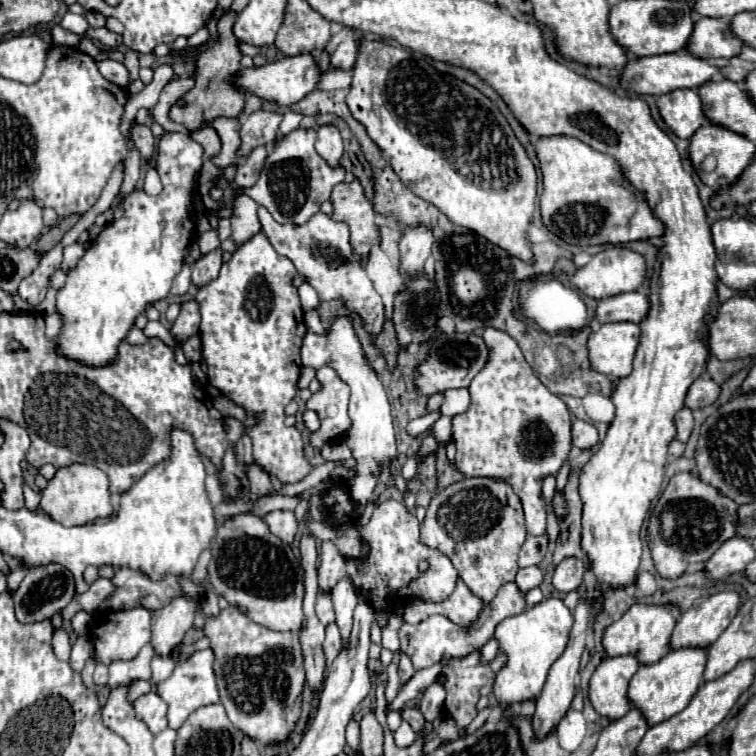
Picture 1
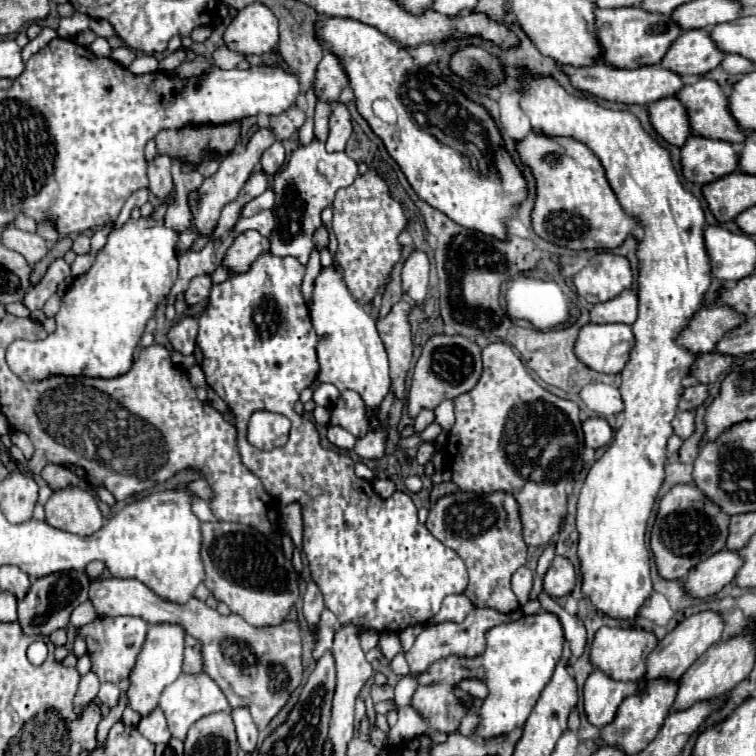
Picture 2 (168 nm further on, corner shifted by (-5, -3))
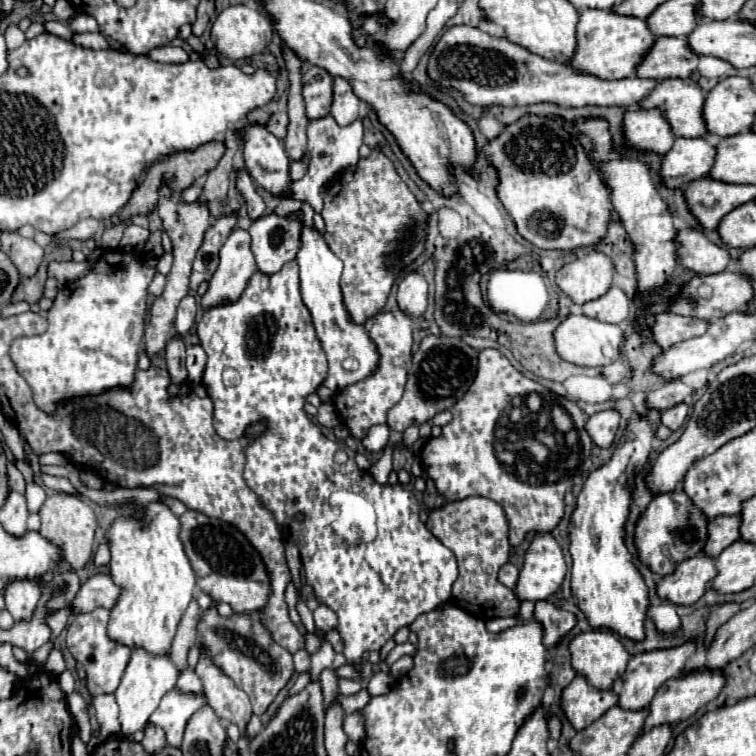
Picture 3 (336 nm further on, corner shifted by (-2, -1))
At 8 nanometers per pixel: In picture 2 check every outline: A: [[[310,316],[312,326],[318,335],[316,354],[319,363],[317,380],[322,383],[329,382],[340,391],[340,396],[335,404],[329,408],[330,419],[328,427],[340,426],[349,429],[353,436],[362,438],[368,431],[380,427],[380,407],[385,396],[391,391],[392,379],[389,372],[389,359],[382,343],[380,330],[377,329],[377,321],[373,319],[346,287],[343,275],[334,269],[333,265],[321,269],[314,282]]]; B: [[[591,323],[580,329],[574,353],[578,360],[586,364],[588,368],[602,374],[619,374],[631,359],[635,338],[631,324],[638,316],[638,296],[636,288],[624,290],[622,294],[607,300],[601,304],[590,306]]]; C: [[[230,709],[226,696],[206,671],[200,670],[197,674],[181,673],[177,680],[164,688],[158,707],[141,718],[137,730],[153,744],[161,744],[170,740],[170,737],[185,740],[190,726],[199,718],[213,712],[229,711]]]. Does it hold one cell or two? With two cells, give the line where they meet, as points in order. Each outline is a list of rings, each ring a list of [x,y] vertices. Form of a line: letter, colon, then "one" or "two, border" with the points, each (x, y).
A: two, border (340, 391), (351, 389), (358, 394), (363, 401), (364, 412), (368, 426), (371, 429)
B: two, border (591, 323), (621, 322), (630, 325)
C: two, border (158, 707), (163, 711), (171, 736)

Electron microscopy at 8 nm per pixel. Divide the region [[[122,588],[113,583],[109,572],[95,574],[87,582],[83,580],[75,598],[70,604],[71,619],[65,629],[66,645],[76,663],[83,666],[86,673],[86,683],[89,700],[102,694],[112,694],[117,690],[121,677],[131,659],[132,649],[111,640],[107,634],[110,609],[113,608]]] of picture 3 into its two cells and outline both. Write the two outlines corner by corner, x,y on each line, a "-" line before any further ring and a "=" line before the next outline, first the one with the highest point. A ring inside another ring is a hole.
109,572
95,574
87,582
83,580
75,598
70,604
71,616
93,612
98,607
113,608
122,588
113,583
=
98,607
93,612
71,616
66,631
66,645
76,663
83,666
86,673
86,683
89,700
102,694
112,694
117,690
121,677
131,659
132,649
111,640
107,634
110,609

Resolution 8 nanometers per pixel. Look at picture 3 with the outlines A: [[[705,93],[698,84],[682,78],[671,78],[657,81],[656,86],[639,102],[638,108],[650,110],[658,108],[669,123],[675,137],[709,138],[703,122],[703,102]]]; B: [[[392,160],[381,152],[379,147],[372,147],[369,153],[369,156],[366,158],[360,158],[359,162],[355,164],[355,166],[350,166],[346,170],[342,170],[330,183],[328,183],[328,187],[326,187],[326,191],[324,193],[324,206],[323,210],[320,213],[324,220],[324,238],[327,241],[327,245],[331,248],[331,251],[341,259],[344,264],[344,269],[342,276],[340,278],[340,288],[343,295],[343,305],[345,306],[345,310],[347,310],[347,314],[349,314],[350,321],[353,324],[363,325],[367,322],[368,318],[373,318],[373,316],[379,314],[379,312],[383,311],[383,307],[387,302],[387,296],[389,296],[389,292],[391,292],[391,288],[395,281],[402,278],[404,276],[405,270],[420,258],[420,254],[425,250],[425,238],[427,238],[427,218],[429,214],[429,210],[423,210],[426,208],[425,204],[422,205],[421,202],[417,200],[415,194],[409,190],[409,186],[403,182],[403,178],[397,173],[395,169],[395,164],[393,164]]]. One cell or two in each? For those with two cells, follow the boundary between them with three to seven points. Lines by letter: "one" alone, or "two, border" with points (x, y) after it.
A: one
B: one

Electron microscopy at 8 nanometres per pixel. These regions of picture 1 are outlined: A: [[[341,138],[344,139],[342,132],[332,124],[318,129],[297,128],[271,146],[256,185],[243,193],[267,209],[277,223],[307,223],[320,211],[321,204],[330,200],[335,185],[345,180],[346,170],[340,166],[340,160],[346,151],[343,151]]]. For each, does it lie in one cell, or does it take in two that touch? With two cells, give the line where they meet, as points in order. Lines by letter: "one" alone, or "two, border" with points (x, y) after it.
A: two, border (316, 129), (316, 152), (328, 164), (339, 166)

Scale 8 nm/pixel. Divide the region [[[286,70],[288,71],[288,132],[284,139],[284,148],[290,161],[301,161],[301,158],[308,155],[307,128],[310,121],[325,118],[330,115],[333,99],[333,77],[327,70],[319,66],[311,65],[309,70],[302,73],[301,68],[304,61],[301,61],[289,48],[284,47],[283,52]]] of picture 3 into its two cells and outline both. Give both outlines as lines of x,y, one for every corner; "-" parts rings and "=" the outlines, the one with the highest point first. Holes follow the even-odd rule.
289,48
283,52
286,70
288,71
288,132
284,139
284,148
290,161
301,161
308,155
307,128
310,120
305,115
305,104
302,97
302,72
304,61
301,61
=
311,65
302,73
302,97
305,115
310,121
330,115
333,99
333,77
327,70

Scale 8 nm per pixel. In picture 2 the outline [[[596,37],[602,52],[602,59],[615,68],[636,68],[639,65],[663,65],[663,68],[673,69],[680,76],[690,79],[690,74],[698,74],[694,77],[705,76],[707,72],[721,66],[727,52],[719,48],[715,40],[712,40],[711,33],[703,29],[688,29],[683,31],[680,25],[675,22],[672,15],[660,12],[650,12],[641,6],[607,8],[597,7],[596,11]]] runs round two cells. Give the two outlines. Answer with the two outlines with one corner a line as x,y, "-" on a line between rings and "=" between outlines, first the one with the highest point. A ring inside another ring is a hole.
641,6
607,9
597,7
595,14
596,37
603,49
602,59
615,68
633,69
639,65
659,64
683,32
672,15
650,12
=
688,29
672,44
660,65
690,79
690,74
698,74
694,77
705,76
710,70
721,66
726,53
712,40
709,31

